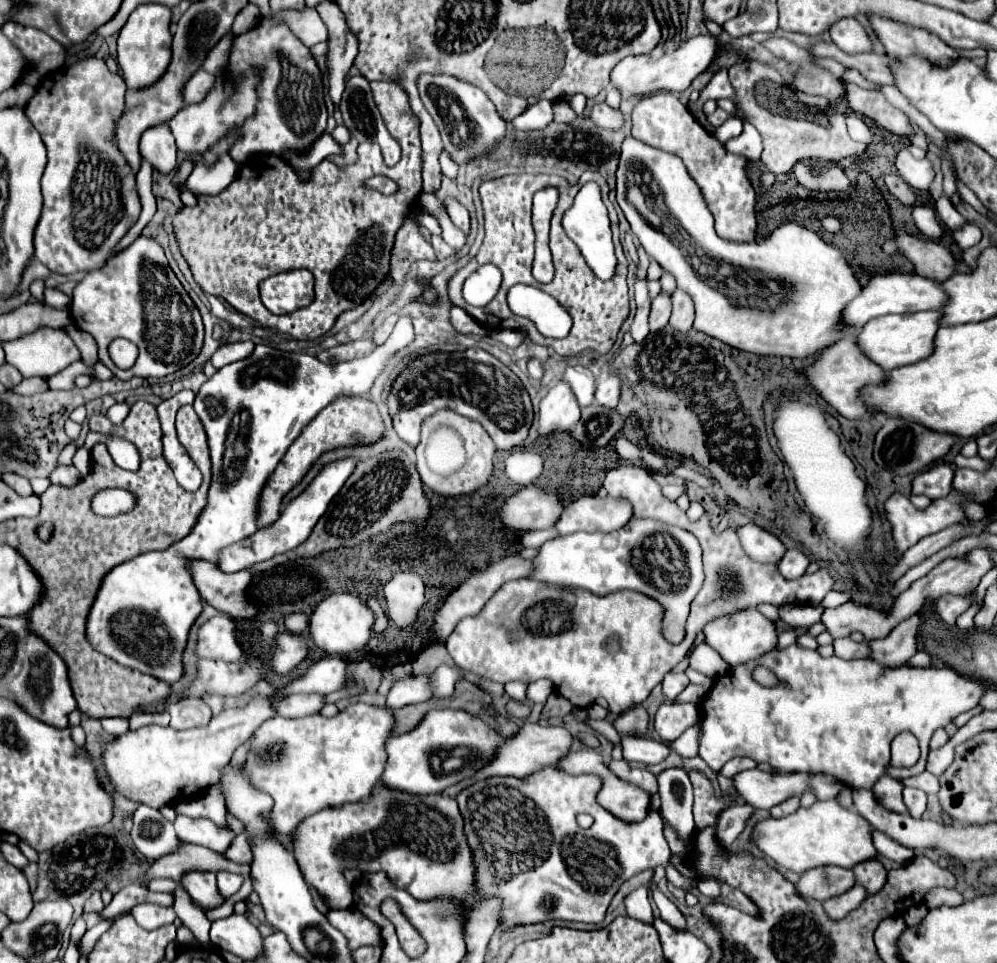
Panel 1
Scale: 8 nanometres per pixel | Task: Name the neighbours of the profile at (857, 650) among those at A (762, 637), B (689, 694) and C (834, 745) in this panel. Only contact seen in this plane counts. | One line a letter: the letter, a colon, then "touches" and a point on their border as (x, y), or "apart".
A: apart
B: apart
C: touches (852, 658)

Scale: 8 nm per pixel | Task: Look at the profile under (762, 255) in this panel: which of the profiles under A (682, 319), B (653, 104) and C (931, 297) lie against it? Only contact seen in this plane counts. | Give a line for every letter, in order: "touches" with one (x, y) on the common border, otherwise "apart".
A: touches (692, 301)
B: touches (695, 184)
C: touches (845, 307)

